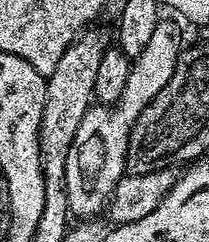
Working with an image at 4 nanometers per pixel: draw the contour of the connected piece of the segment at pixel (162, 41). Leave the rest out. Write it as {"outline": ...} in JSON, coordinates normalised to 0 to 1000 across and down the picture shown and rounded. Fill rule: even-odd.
{"outline":[[[756,87],[718,178],[656,244],[632,248],[636,281],[608,318],[608,351],[589,351],[569,417],[536,438],[450,434],[397,483],[378,550],[359,550],[359,583],[340,583],[340,632],[321,632],[311,777],[330,868],[354,893],[464,897],[517,860],[522,826],[560,785],[560,752],[603,719],[598,653],[627,533],[665,467],[684,467],[684,450],[742,417],[742,384],[761,384],[761,368],[818,335],[871,207],[876,174],[842,103]]]}

